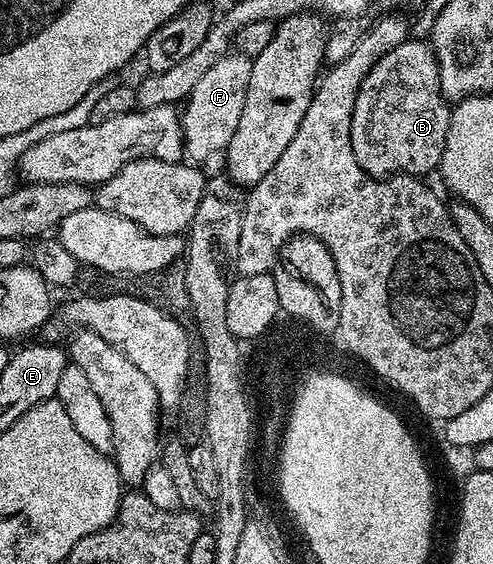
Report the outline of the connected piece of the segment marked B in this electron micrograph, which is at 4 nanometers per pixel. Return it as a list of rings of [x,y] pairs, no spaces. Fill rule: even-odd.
[[[416,40],[399,44],[399,48],[387,52],[387,56],[383,56],[383,60],[375,63],[371,72],[367,72],[357,93],[351,131],[355,160],[373,178],[387,178],[394,174],[429,176],[425,174],[432,170],[434,173],[441,165],[443,148],[447,144],[450,113],[450,103],[441,92],[437,57],[433,55],[432,45],[428,41]]]

